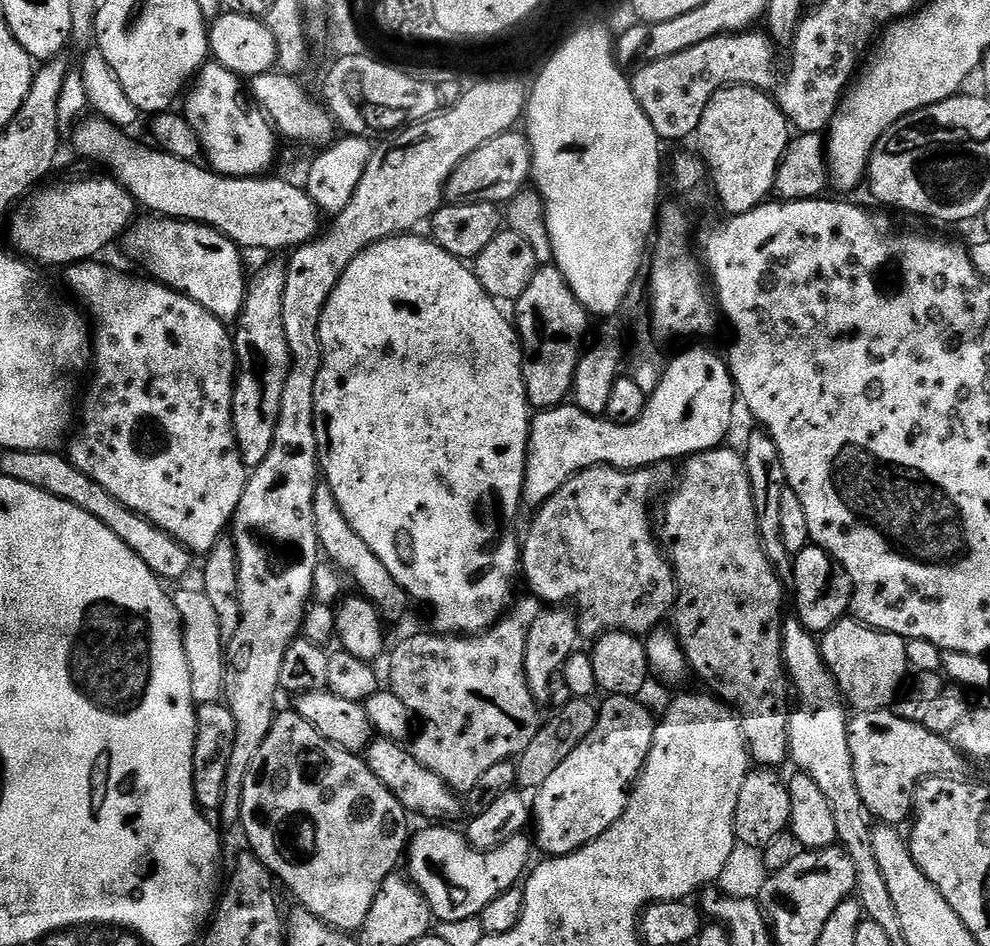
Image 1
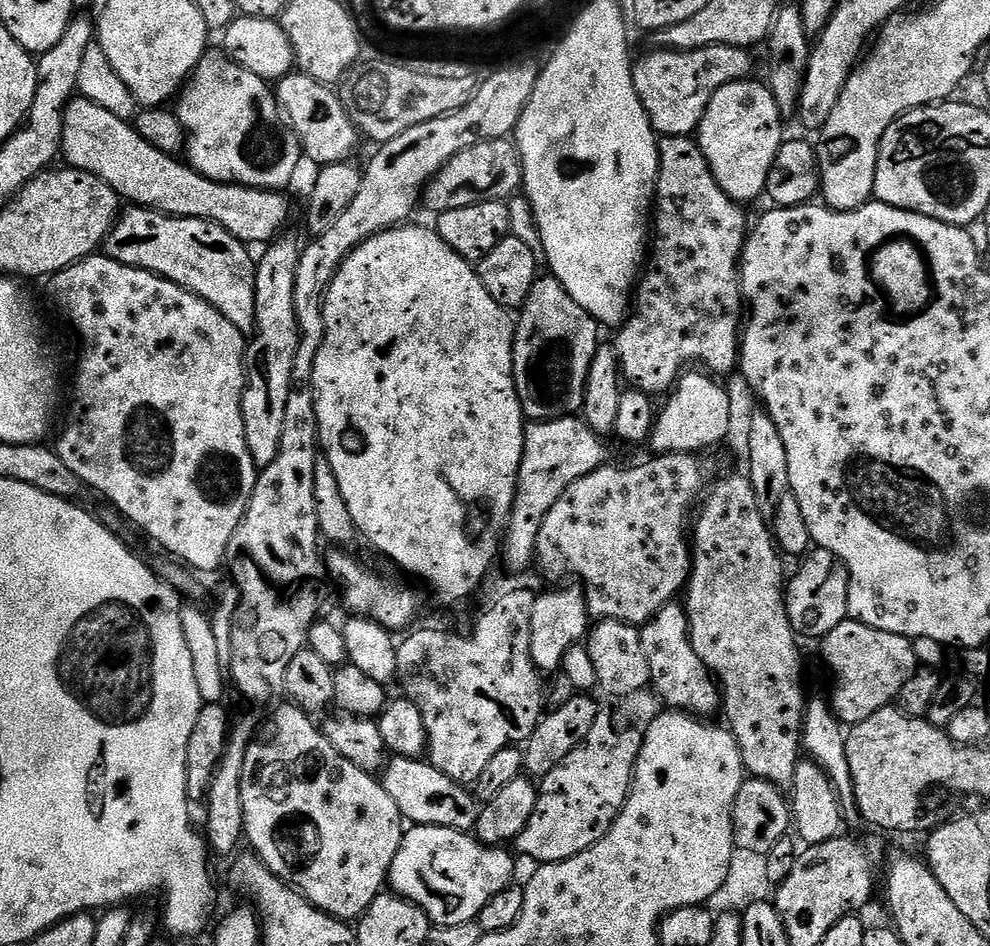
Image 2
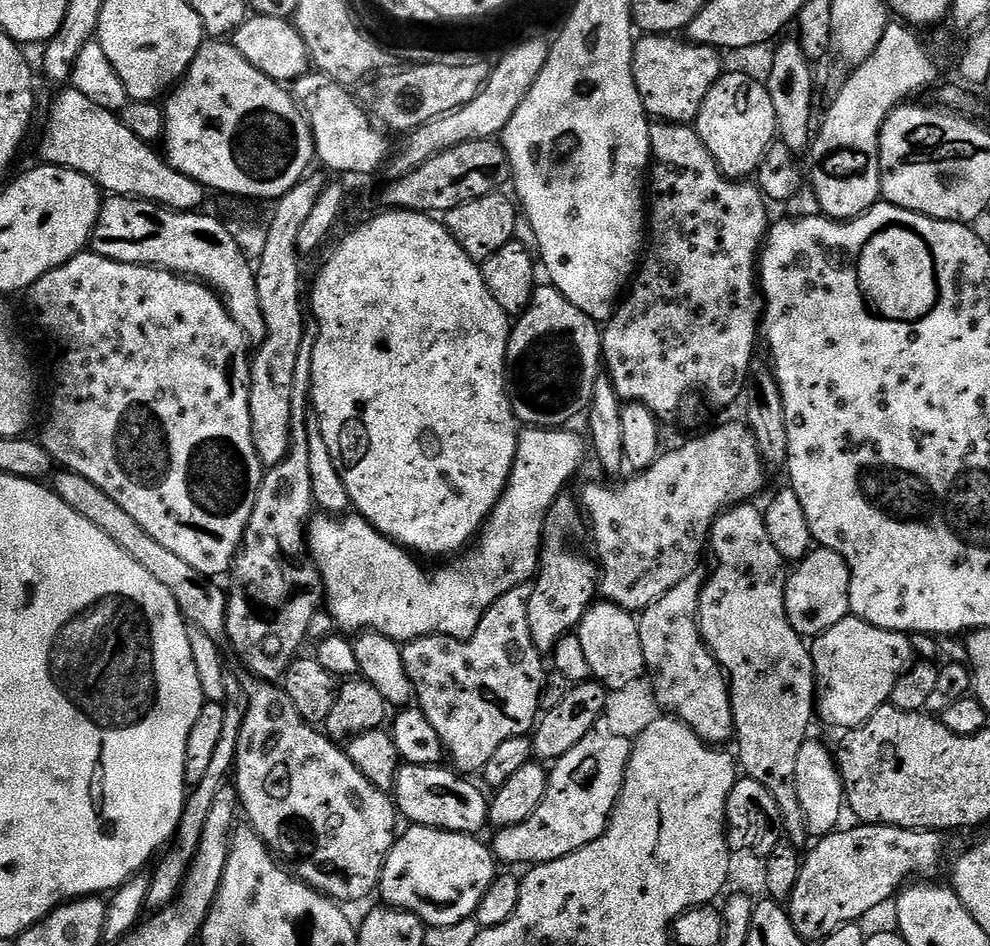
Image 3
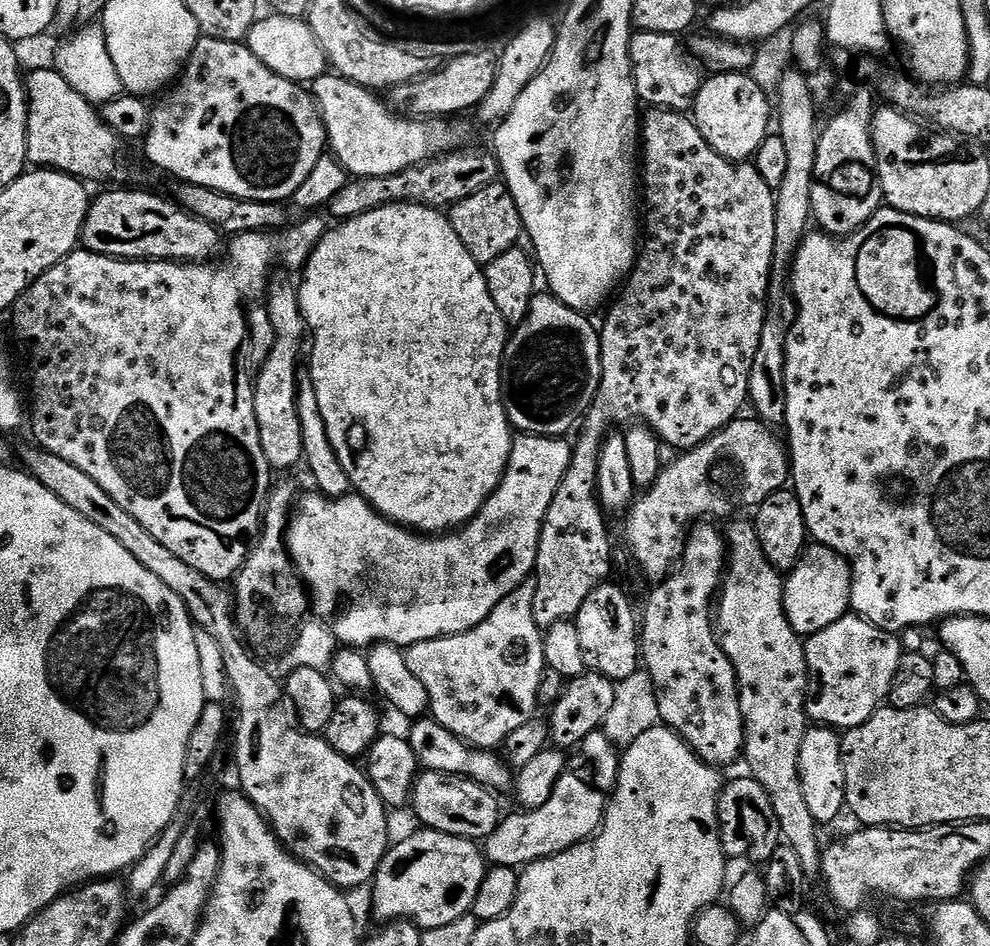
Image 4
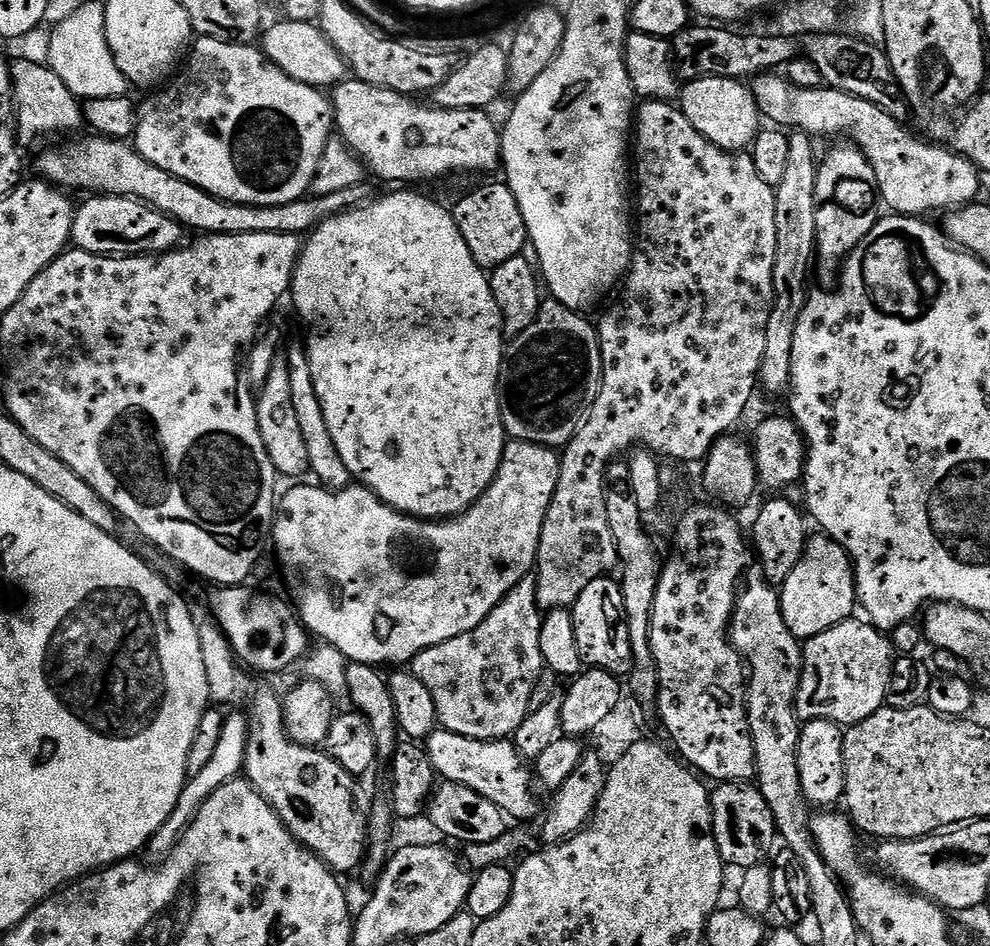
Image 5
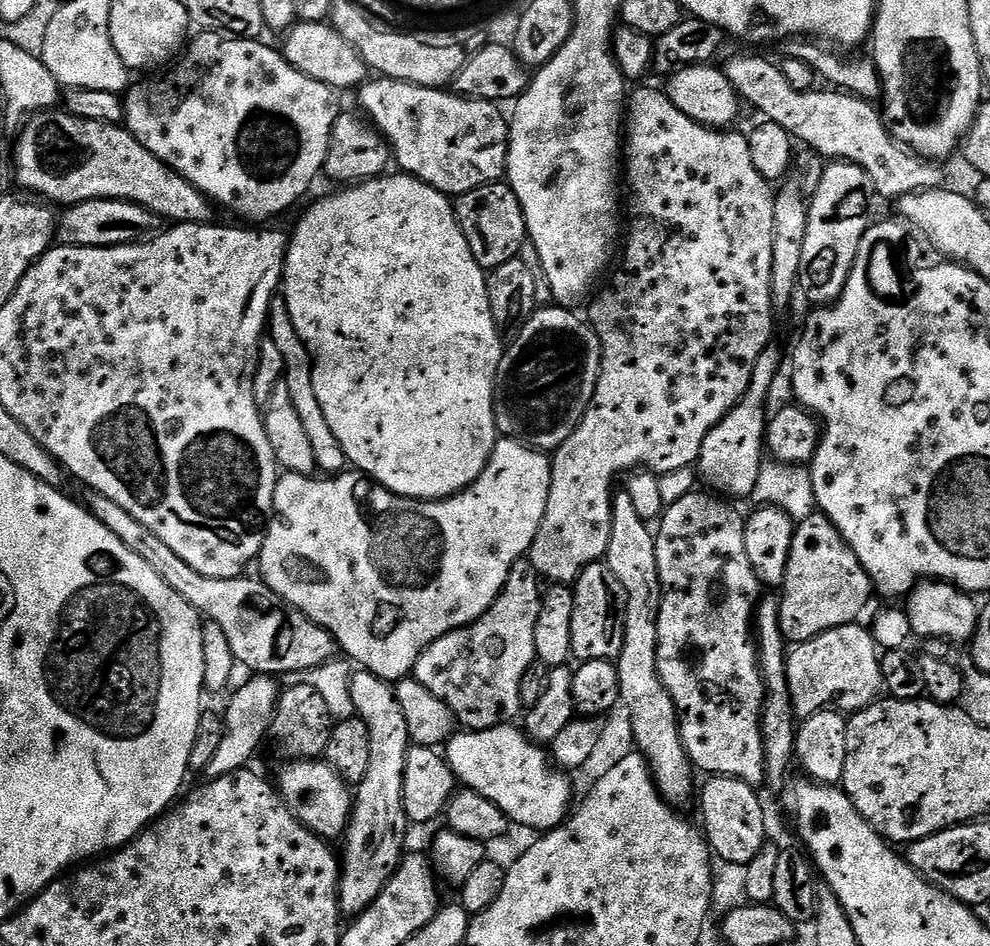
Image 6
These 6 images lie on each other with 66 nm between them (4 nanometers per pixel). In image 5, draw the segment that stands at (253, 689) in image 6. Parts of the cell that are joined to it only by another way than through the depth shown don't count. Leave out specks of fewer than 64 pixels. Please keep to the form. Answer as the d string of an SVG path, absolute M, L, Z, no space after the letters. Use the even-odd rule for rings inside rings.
M228 712L225 715L221 737L218 738L217 749L209 762L202 768L201 773L188 778L184 783L184 788L179 794L178 802L175 803L174 810L171 811L170 818L151 837L146 852L152 856L151 859L164 859L172 852L172 848L180 839L181 833L188 828L189 823L196 816L197 811L204 804L206 798L210 796L220 785L226 781L235 779L242 771L245 762L246 742L248 741L248 720L243 712Z

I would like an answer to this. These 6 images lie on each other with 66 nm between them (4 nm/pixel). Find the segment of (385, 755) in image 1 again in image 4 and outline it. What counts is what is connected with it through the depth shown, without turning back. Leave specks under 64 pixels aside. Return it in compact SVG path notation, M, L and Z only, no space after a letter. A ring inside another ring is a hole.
M421 771L412 786L410 812L413 812L424 828L433 828L435 832L450 834L483 842L499 826L502 819L497 793L484 788L478 782L466 776L451 776L445 772Z

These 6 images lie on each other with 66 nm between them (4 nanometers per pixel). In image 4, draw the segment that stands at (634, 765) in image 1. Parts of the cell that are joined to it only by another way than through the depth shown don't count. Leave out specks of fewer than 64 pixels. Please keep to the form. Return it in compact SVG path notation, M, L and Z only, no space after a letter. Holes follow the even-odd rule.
M603 730L591 732L567 757L564 773L554 786L554 794L550 794L550 802L533 812L516 810L513 816L505 815L494 834L483 840L485 861L492 866L520 870L542 858L570 850L584 840L591 840L604 823L608 800L616 789L620 757L617 746Z

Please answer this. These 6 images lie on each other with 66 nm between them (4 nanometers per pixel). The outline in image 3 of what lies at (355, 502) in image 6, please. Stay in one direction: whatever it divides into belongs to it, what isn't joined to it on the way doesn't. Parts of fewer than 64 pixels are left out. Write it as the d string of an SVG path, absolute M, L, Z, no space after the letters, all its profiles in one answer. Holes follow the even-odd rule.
M527 426L519 429L516 438L516 457L514 458L514 466L508 479L508 485L504 487L504 493L501 494L500 501L494 505L492 513L488 515L487 520L485 520L478 539L459 558L445 563L448 564L445 568L434 569L432 573L428 573L427 570L420 565L423 563L421 563L409 549L403 548L400 544L395 544L389 536L382 535L382 533L379 532L369 520L364 519L363 516L359 514L345 514L341 517L329 516L327 514L317 515L308 525L306 539L312 561L316 563L316 569L319 570L320 577L324 583L326 611L332 616L335 627L348 634L359 634L365 630L380 632L386 638L397 642L417 640L420 636L452 636L455 640L469 640L474 634L474 630L478 630L478 626L482 622L482 618L490 610L490 606L494 606L494 602L498 602L498 598L502 598L502 594L510 594L510 590L514 590L514 586L522 586L523 584L529 583L539 569L540 550L544 542L544 523L548 517L550 506L554 506L557 498L567 489L564 487L571 482L572 475L579 470L580 463L584 460L584 448L586 452L585 441L583 444L583 442L580 441L578 433L568 431L572 430L569 430L567 427L530 428Z

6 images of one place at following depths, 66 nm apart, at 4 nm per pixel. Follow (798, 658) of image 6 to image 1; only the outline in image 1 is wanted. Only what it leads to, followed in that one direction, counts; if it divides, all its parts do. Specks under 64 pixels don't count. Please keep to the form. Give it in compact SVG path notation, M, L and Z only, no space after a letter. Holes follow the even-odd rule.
M855 618L837 622L829 632L819 637L820 652L840 687L841 697L849 709L856 712L879 712L895 701L896 693L909 679L908 641L898 634L869 628Z

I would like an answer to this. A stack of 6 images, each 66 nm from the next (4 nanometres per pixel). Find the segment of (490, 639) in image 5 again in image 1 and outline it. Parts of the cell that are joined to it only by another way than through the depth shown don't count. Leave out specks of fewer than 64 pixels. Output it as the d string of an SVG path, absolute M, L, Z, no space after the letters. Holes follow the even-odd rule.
M535 598L527 599L517 599L510 610L505 611L485 632L468 635L420 632L417 636L406 637L393 650L392 657L391 652L387 657L387 687L402 698L402 706L406 706L406 710L418 721L410 744L412 755L457 794L469 792L474 782L478 782L478 778L482 778L482 774L498 762L519 757L526 746L530 746L536 733L538 705L526 682L526 638L534 618L542 610L542 604Z

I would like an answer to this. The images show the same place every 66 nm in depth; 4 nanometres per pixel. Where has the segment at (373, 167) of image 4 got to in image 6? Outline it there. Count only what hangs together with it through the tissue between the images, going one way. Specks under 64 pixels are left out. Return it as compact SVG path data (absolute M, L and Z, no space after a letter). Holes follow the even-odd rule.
M372 78L360 85L358 89L360 95L359 111L374 125L377 132L388 142L391 155L401 164L403 171L410 176L417 176L422 182L426 182L430 186L434 186L439 192L444 193L449 198L459 198L462 194L466 194L475 188L481 188L487 184L495 184L503 181L506 176L506 165L508 163L508 125L509 121L499 112L497 105L490 100L469 100L467 96L458 96L455 91L441 90L438 88L423 88L417 84L410 82L402 82L401 80L386 80L383 78Z

